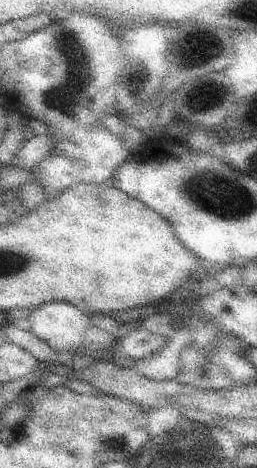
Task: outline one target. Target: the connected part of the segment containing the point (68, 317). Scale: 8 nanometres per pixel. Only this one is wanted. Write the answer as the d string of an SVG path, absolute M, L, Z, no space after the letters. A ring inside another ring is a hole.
M61 300L46 302L30 311L30 330L54 352L77 354L83 351L86 331L92 326L92 315Z

